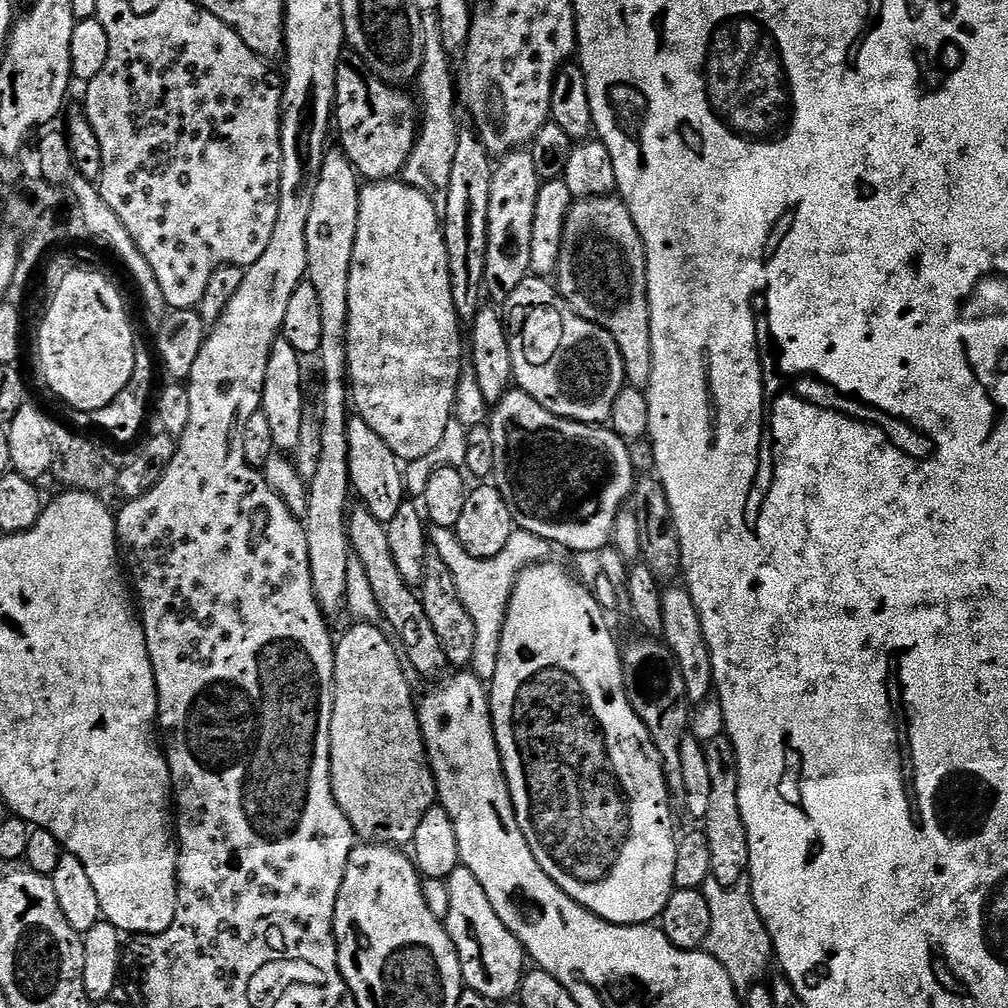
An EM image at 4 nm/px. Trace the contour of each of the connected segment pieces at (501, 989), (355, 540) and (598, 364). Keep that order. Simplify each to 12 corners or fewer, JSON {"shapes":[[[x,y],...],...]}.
{"shapes":[[[468,868],[447,881],[446,927],[466,988],[511,1001],[524,947]],[[351,509],[348,541],[375,601],[424,676],[449,667],[385,524]],[[547,279],[506,307],[515,387],[567,420],[611,421],[612,335]]]}

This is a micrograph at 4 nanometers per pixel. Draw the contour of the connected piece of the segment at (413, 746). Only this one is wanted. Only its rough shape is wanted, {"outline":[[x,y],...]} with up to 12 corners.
{"outline":[[386,634],[335,641],[330,774],[361,841],[411,845],[438,800]]}

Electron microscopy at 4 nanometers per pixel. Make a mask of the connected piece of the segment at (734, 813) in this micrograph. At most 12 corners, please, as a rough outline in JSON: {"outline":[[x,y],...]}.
{"outline":[[728,735],[704,744],[710,807],[702,822],[711,875],[734,887],[750,846]]}

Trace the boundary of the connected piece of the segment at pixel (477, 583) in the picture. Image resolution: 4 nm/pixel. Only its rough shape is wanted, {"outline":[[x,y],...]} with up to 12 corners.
{"outline":[[451,528],[429,543],[474,620],[470,671],[491,682],[518,577],[548,541],[514,530],[495,558],[472,558]]}

